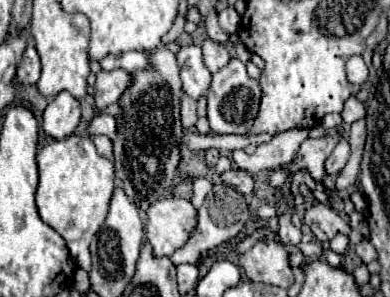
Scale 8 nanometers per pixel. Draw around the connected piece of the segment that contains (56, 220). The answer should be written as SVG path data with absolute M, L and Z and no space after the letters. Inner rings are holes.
M69 135L65 139L45 145L37 153L39 165L39 187L37 187L37 209L41 219L51 225L67 243L71 257L85 271L91 269L89 243L99 231L107 217L109 201L115 191L113 163L101 157L95 143L89 137Z

